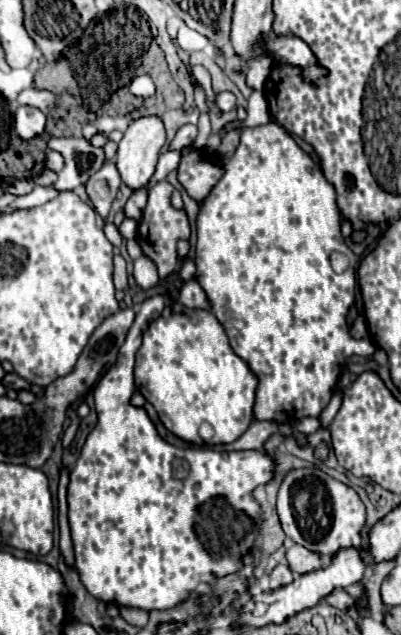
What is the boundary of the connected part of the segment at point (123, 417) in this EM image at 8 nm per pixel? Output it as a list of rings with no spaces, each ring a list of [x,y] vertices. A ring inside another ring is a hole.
[[[154,295],[150,299],[146,299],[140,307],[140,311],[136,313],[136,321],[128,331],[128,337],[124,341],[124,345],[120,347],[118,359],[116,363],[100,377],[100,381],[94,387],[94,403],[96,403],[96,413],[98,413],[98,423],[92,429],[92,433],[88,435],[80,457],[70,473],[70,485],[68,485],[68,521],[70,521],[70,531],[72,531],[72,543],[74,543],[74,557],[76,557],[76,571],[80,575],[80,581],[84,583],[84,587],[88,589],[88,593],[104,603],[110,605],[118,605],[118,607],[134,607],[134,609],[142,609],[142,611],[166,611],[176,607],[178,603],[184,603],[188,599],[188,595],[192,591],[196,591],[198,585],[202,583],[212,583],[214,579],[226,575],[228,571],[228,563],[236,563],[240,561],[246,553],[250,553],[258,541],[264,517],[262,517],[262,505],[258,503],[258,499],[252,495],[254,489],[258,485],[266,485],[274,479],[274,471],[276,471],[276,457],[272,453],[262,451],[214,451],[214,449],[176,449],[174,445],[168,445],[164,439],[160,439],[154,423],[150,421],[150,417],[146,415],[144,409],[132,407],[130,405],[130,397],[134,393],[134,355],[140,349],[142,343],[142,333],[146,331],[146,327],[150,325],[150,321],[154,321],[160,311],[164,309],[164,297],[162,295]],[[180,465],[188,465],[188,473],[184,477],[176,477],[176,471],[180,469]]]

